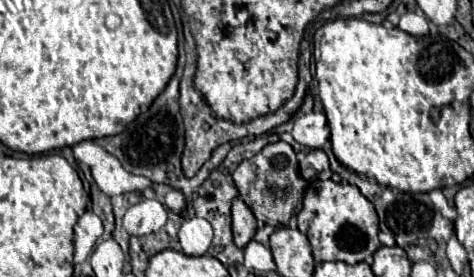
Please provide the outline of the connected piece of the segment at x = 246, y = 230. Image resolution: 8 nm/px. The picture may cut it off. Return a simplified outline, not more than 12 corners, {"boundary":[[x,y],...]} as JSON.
{"boundary":[[240,197],[232,201],[232,233],[240,249],[256,233],[256,217]]}

